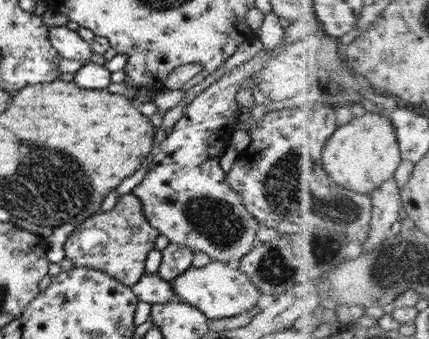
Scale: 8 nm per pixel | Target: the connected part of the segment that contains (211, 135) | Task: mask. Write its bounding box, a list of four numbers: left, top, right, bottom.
[130,48,278,262]

